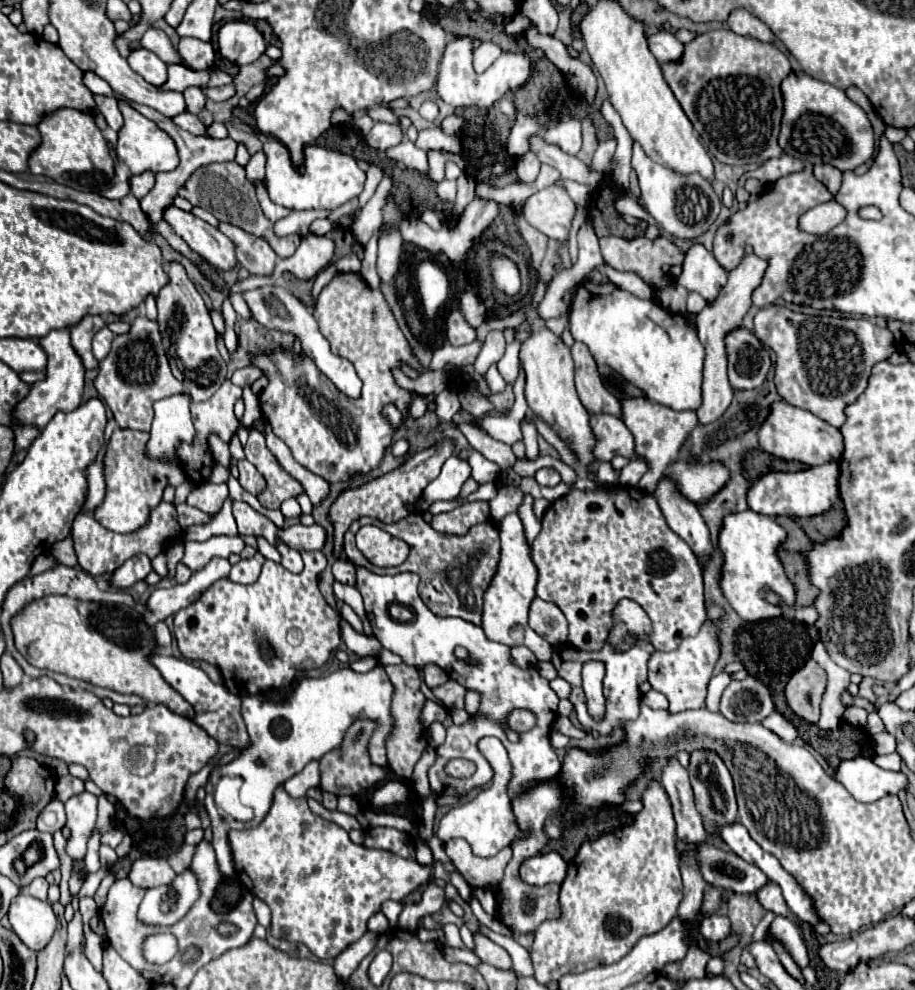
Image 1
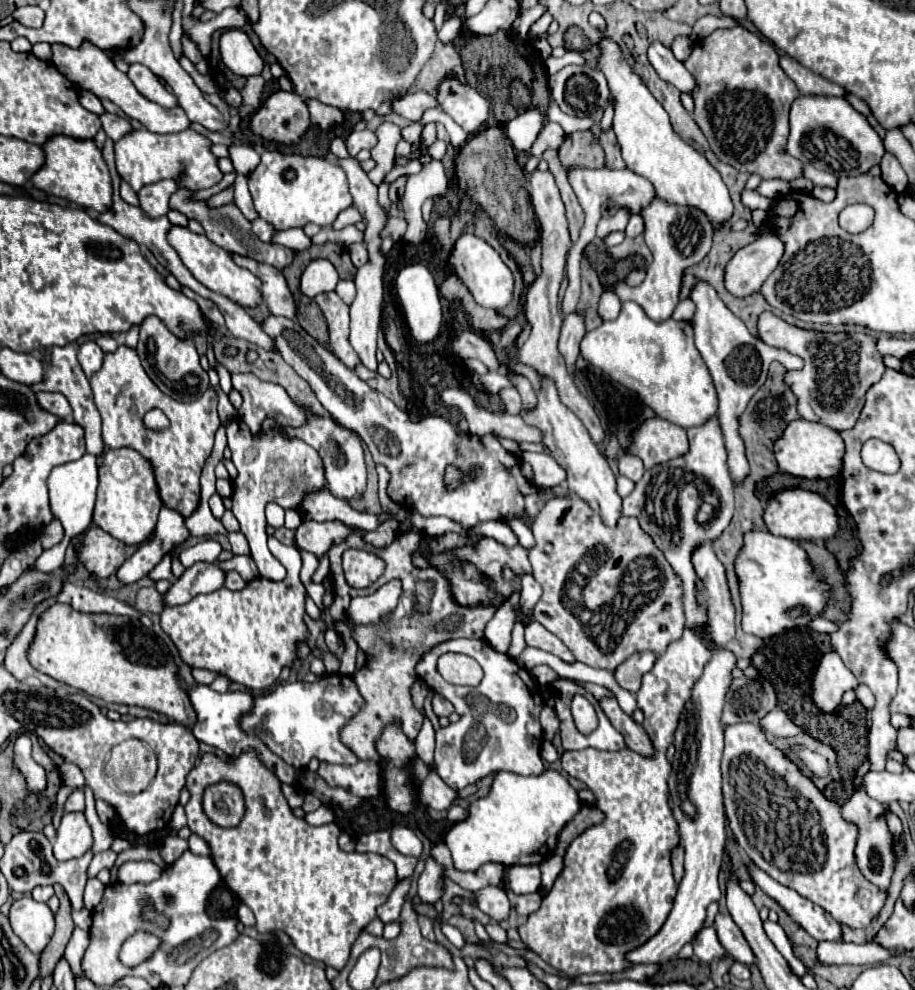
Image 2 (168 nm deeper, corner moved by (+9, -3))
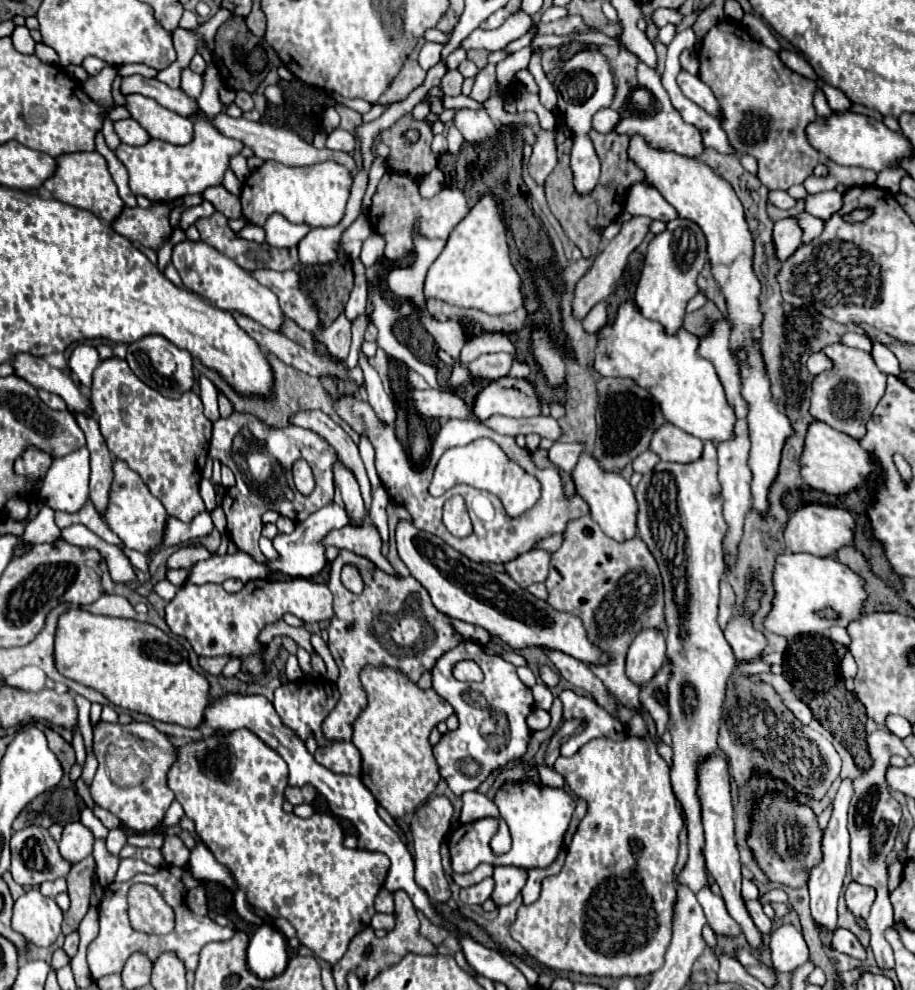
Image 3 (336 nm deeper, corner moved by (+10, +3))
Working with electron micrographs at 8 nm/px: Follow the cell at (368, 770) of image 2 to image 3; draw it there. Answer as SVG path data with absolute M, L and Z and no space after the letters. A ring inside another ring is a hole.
M332 742L328 748L318 748L314 758L336 774L362 776L362 756L352 742Z

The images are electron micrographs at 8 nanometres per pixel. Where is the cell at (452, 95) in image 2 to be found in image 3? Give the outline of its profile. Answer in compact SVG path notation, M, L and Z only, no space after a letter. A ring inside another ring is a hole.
M460 108L454 116L456 128L462 132L466 142L486 142L496 134L496 126L486 114L486 110Z

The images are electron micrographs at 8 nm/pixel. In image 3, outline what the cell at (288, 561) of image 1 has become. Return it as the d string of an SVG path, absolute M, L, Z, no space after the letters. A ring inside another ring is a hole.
M234 412L232 416L214 422L210 456L230 466L236 476L236 484L228 488L222 502L222 508L228 516L228 536L240 550L248 552L256 562L268 564L268 558L264 558L258 548L258 540L262 534L262 514L266 510L276 510L278 514L288 516L294 522L302 522L312 512L330 504L334 498L332 464L336 460L336 452L324 438L316 436L312 430L298 426L274 428L264 424L254 414ZM298 460L306 460L314 472L316 488L308 496L300 494L294 486L290 466L294 466L294 462Z

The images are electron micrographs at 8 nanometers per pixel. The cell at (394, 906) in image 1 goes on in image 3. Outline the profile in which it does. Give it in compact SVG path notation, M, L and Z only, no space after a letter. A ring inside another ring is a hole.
M382 888L376 896L376 912L394 914L394 898L392 898L392 892L388 892L386 888Z

